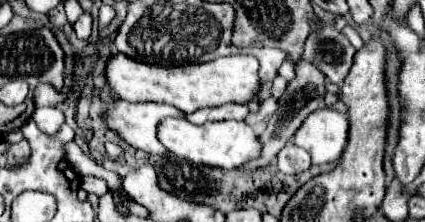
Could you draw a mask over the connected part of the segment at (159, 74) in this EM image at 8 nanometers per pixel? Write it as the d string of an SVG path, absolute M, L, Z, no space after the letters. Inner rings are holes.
M114 53L106 61L106 81L114 95L126 101L168 103L184 113L224 103L246 103L258 95L258 59L252 55L220 57L210 63L192 63L178 67L160 67L138 63L124 53Z

